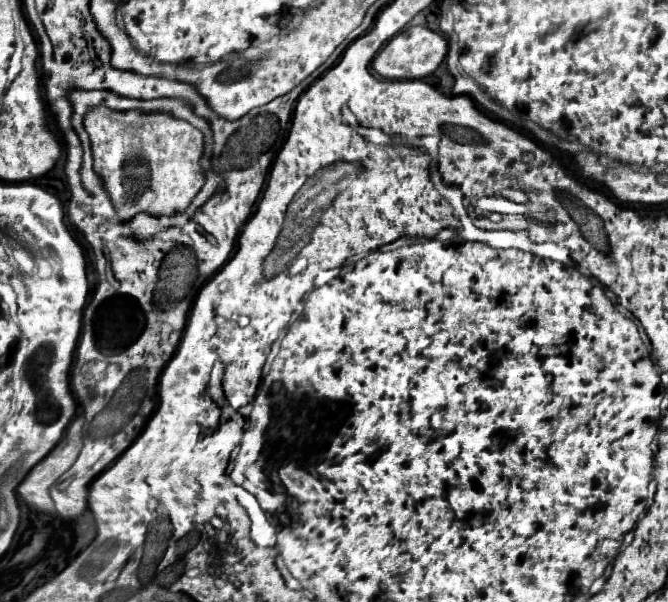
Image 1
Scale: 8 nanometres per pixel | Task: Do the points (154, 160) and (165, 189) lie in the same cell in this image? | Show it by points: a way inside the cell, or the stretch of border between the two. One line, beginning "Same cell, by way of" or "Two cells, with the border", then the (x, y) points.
Same cell, by way of (158, 176)

